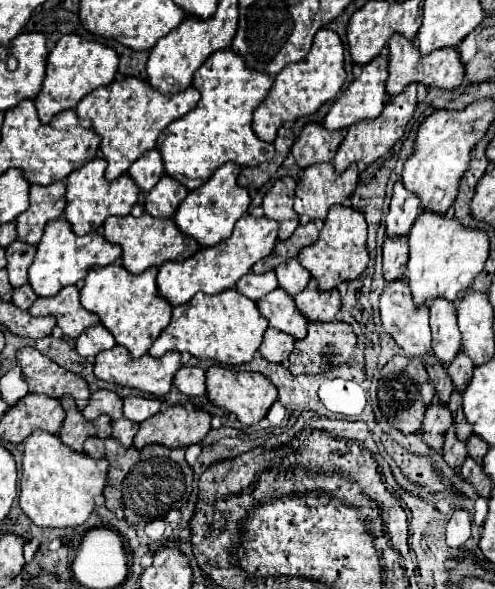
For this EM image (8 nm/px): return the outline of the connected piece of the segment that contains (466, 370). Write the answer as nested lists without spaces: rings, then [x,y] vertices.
[[[458,354],[448,368],[448,376],[450,376],[456,392],[462,394],[466,390],[466,384],[470,382],[472,372],[474,372],[474,364],[470,364],[470,360],[466,360],[466,356]]]

